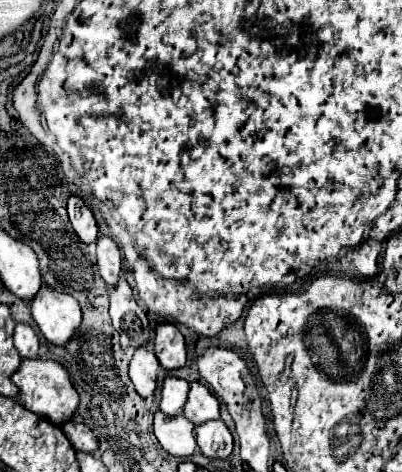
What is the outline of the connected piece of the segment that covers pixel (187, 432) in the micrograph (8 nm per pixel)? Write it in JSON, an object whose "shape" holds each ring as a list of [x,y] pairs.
{"shape":[[[161,410],[155,412],[153,430],[159,440],[159,444],[173,456],[191,456],[197,448],[193,424],[187,422],[183,414],[167,416]]]}

